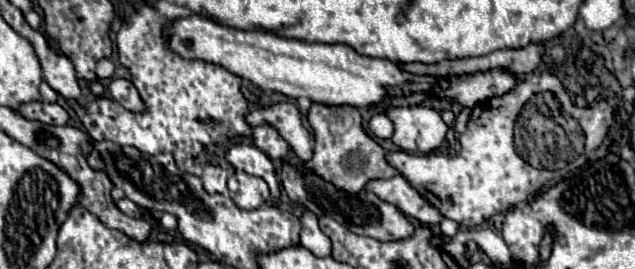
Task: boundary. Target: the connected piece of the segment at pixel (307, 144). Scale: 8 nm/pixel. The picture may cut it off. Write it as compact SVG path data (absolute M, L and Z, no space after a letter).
M277 103L267 109L253 109L247 115L247 119L251 125L261 125L261 123L273 125L301 161L309 161L313 157L315 141L311 133L303 127L299 109L293 103Z

